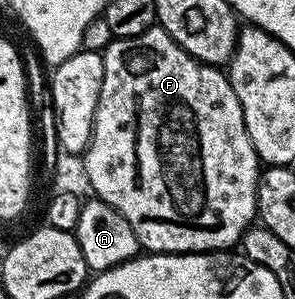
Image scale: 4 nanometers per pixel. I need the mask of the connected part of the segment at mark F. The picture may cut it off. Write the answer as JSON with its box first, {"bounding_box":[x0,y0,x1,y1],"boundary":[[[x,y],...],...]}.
{"bounding_box":[84,25,260,255],"boundary":[[[157,25],[149,27],[147,31],[136,37],[113,39],[101,54],[104,65],[103,87],[100,89],[100,97],[96,102],[90,143],[84,152],[86,167],[84,179],[85,182],[90,182],[90,187],[94,190],[91,192],[108,205],[112,205],[112,209],[116,209],[116,213],[120,213],[120,217],[124,217],[124,221],[132,225],[132,233],[136,233],[139,248],[143,252],[156,255],[188,255],[233,248],[255,222],[258,214],[256,193],[258,192],[260,160],[248,137],[242,106],[232,89],[229,74],[217,66],[199,63],[198,60],[193,59],[180,44],[172,41],[167,31]]]}

